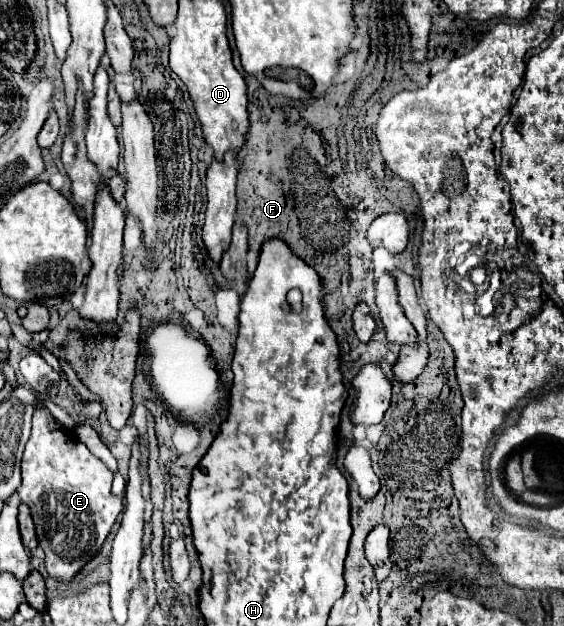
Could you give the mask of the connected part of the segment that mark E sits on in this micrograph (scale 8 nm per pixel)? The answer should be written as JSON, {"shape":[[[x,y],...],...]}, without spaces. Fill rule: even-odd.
{"shape":[[[42,409],[34,413],[32,419],[32,435],[26,443],[26,451],[22,457],[22,485],[18,487],[18,495],[22,503],[30,507],[34,525],[36,525],[36,537],[38,545],[46,553],[46,571],[56,581],[70,581],[78,571],[92,561],[98,551],[102,549],[112,525],[116,523],[116,517],[122,511],[122,499],[118,499],[112,493],[112,471],[94,457],[86,445],[80,441],[74,441],[68,433],[52,431],[50,429],[50,411]]]}

